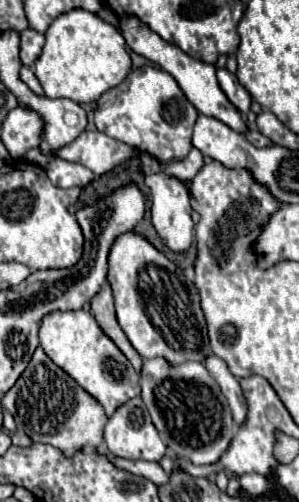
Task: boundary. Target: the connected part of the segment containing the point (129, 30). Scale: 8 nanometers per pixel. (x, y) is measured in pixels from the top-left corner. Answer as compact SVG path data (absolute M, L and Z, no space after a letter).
M121 18L121 28L123 28L123 38L127 42L127 46L149 58L151 62L159 64L163 70L167 70L175 80L177 84L181 86L183 94L187 96L187 100L201 112L201 114L209 114L213 118L219 118L221 122L225 122L227 126L233 126L233 130L237 132L247 132L247 122L243 120L243 114L229 102L229 98L225 96L225 92L219 88L217 84L217 76L215 76L215 66L211 64L205 64L201 60L195 60L195 58L189 58L189 54L185 54L183 50L177 50L177 46L161 40L157 34L153 34L147 26L141 26L141 22L137 22L137 18Z

